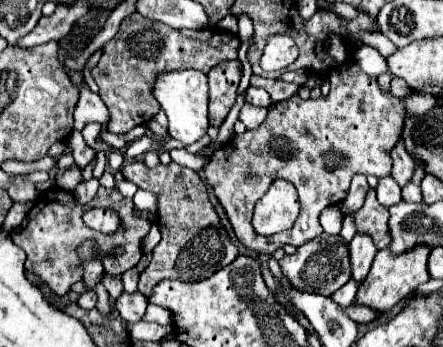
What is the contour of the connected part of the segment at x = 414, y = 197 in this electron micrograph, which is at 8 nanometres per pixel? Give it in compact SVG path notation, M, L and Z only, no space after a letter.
M409 183L409 185L401 191L401 195L403 195L405 201L413 201L413 203L421 203L421 199L423 199L419 185L413 185L413 183Z

